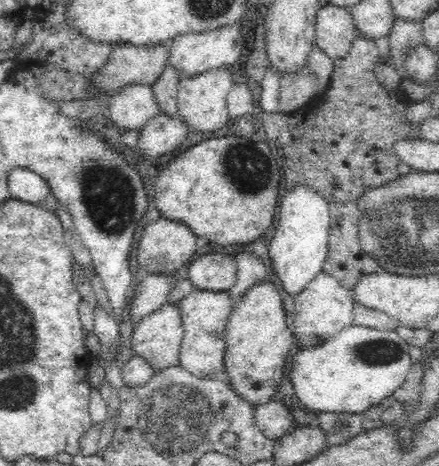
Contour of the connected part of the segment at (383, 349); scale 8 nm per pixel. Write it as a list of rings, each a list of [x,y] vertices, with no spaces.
[[[351,325],[349,327],[343,328],[337,335],[334,335],[331,339],[328,339],[326,342],[316,346],[301,347],[301,351],[296,353],[292,357],[292,362],[289,364],[290,368],[288,378],[293,386],[294,396],[300,401],[299,405],[311,409],[318,413],[321,412],[333,412],[333,413],[362,413],[370,405],[380,402],[381,399],[386,398],[393,394],[393,392],[403,383],[405,375],[409,373],[409,366],[411,365],[411,359],[409,358],[409,349],[410,343],[403,339],[397,331],[385,331],[380,329],[373,329],[371,327],[365,327],[361,325]]]

